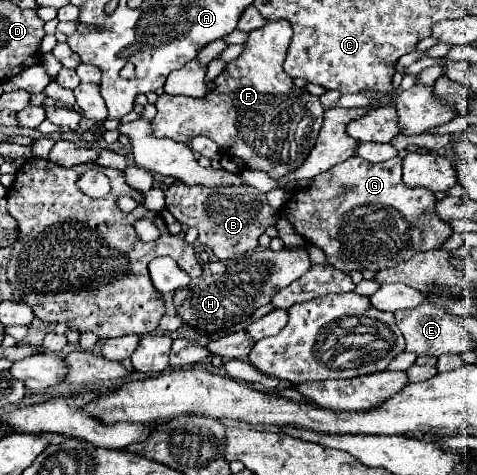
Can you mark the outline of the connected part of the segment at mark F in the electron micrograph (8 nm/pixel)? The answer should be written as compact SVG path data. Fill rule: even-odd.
M288 21L266 23L262 29L252 31L244 53L226 65L226 71L216 77L216 89L204 99L174 103L174 97L160 95L156 103L158 113L152 121L156 135L184 145L198 135L210 137L224 153L242 159L250 169L264 171L274 179L298 169L320 133L324 107L318 97L296 89L294 81L282 69L290 35L292 27ZM278 95L286 95L286 101L272 101Z

